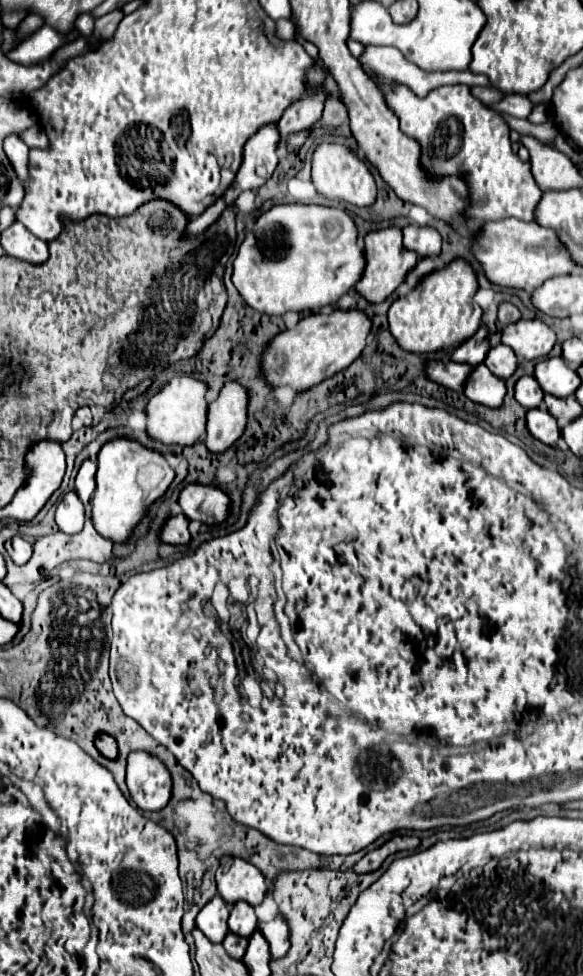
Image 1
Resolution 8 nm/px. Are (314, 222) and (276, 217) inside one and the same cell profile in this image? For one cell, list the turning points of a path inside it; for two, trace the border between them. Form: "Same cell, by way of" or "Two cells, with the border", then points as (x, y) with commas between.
Same cell, by way of (297, 215)

